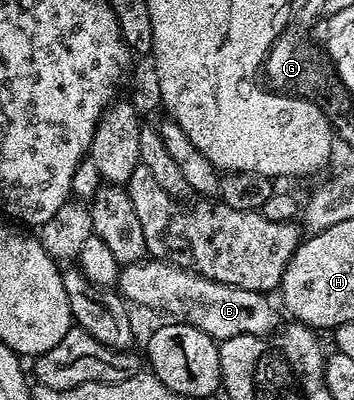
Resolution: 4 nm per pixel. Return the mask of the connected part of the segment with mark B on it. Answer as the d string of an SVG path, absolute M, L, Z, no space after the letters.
M158 259L130 263L120 268L119 294L129 304L149 307L152 311L165 311L165 316L181 323L189 323L202 329L217 341L243 335L270 335L281 326L281 312L262 291L238 289L225 283L215 283L205 275L197 275L185 267L162 263Z

